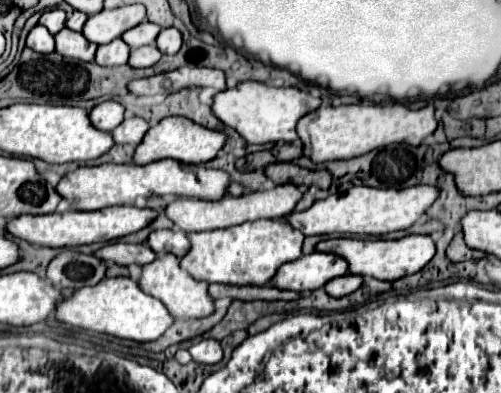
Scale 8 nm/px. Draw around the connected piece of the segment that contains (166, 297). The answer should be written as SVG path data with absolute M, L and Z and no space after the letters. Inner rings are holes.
M162 254L154 262L142 266L142 278L138 284L146 294L162 300L166 308L170 310L170 314L178 320L180 318L206 318L216 308L214 298L208 294L208 282L200 282L192 278L184 268L180 268L180 258L174 254Z

